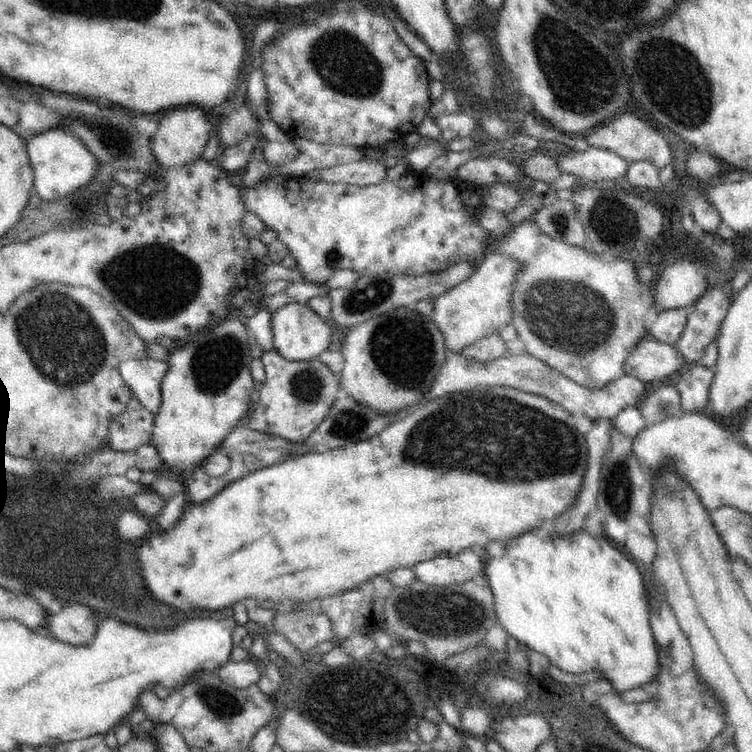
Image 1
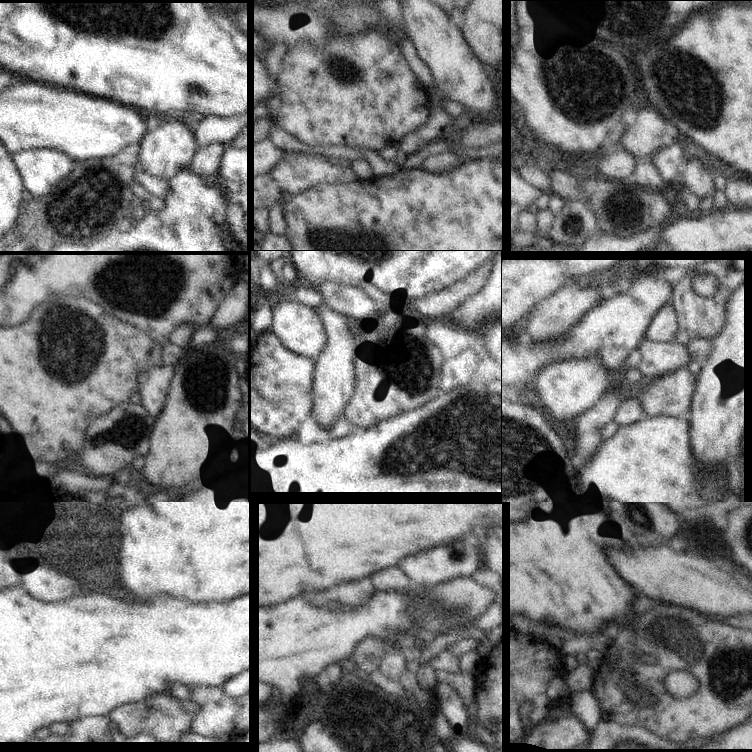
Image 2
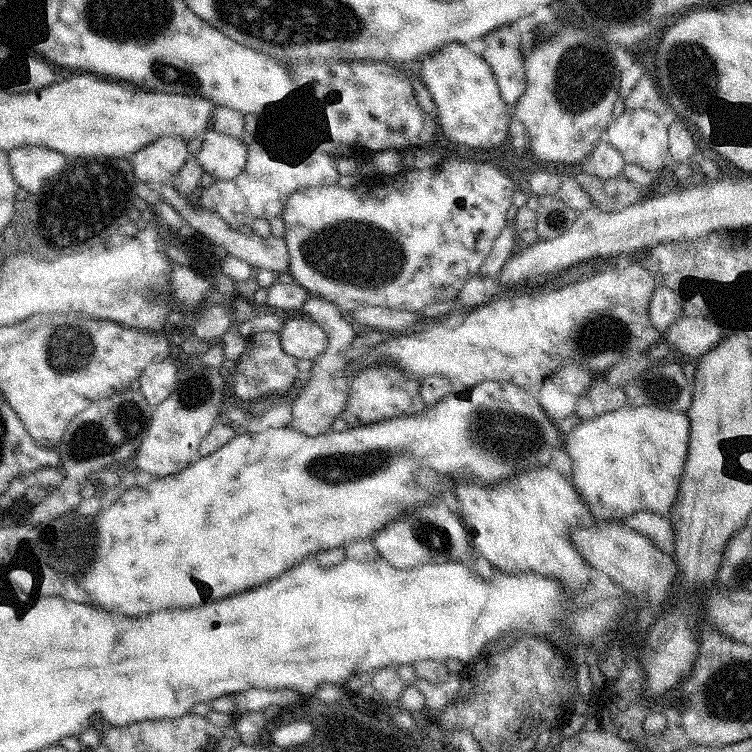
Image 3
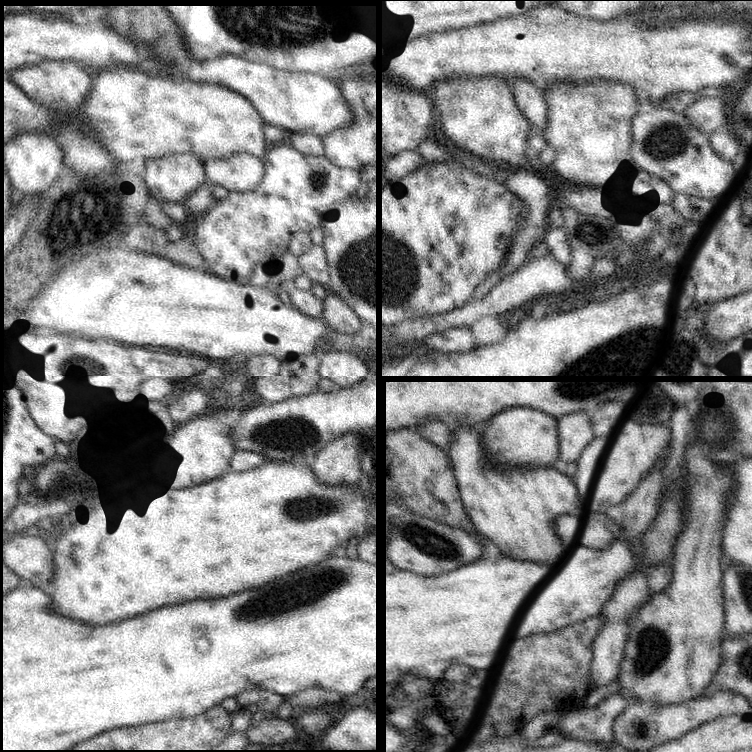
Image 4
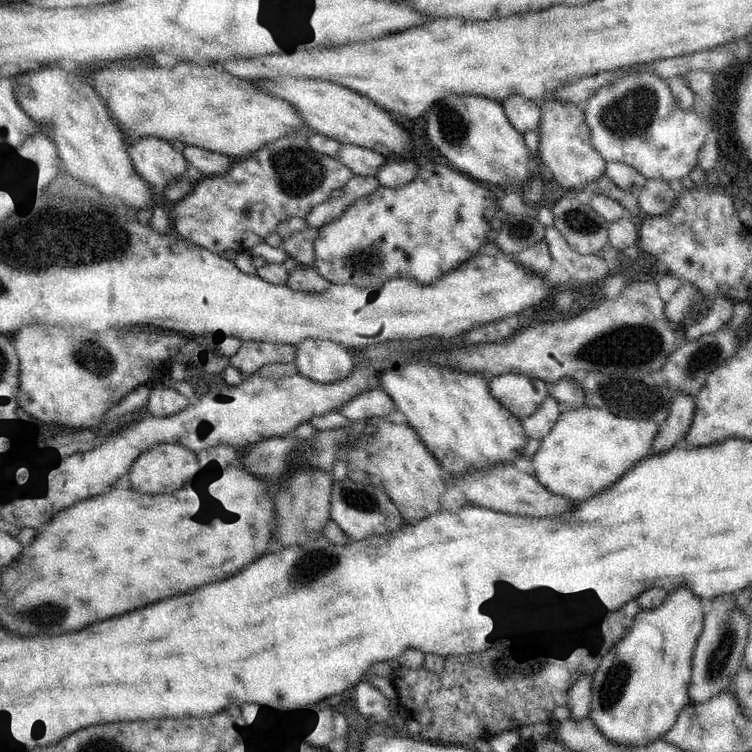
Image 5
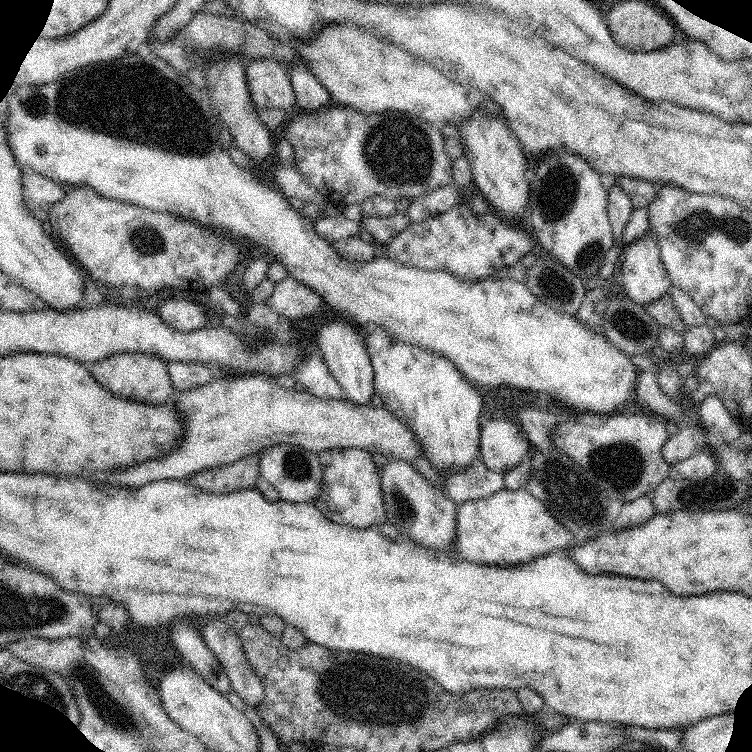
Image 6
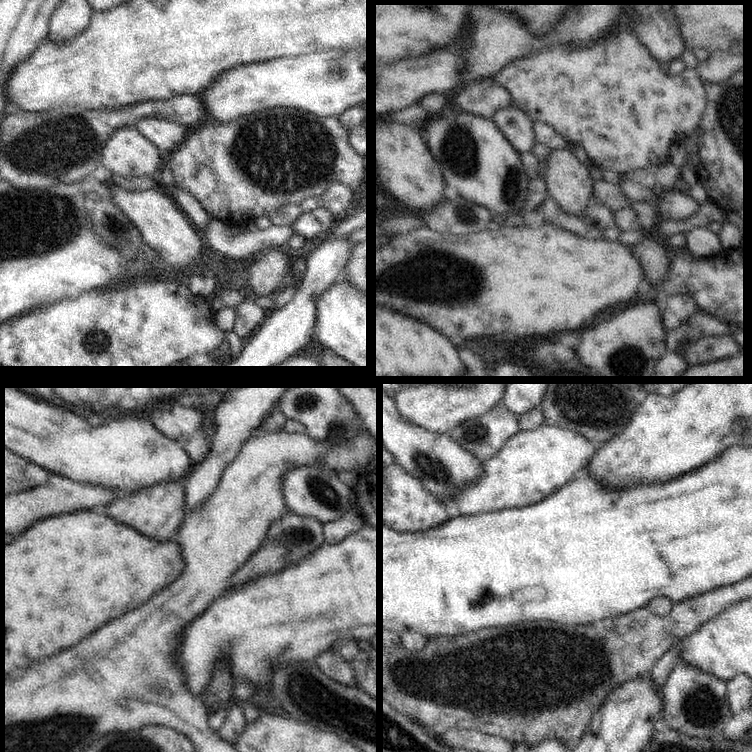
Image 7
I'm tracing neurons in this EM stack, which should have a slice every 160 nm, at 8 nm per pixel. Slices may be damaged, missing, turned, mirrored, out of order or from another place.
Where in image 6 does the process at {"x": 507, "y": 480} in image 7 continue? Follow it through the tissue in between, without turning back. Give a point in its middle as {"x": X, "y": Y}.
{"x": 513, "y": 528}

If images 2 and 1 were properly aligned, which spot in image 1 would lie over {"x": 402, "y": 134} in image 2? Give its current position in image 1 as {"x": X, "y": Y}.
{"x": 407, "y": 130}

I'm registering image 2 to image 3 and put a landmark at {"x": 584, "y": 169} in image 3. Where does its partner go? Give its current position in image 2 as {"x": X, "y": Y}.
{"x": 597, "y": 173}

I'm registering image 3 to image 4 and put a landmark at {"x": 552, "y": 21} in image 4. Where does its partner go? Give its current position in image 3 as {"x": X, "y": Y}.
{"x": 541, "y": 17}

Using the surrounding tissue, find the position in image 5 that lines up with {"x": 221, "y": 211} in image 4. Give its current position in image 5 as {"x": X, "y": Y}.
{"x": 203, "y": 196}

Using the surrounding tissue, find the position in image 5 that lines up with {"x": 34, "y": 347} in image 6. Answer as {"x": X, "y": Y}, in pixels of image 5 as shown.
{"x": 58, "y": 498}

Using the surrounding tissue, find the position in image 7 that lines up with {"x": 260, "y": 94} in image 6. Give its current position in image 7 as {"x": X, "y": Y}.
{"x": 138, "y": 162}

